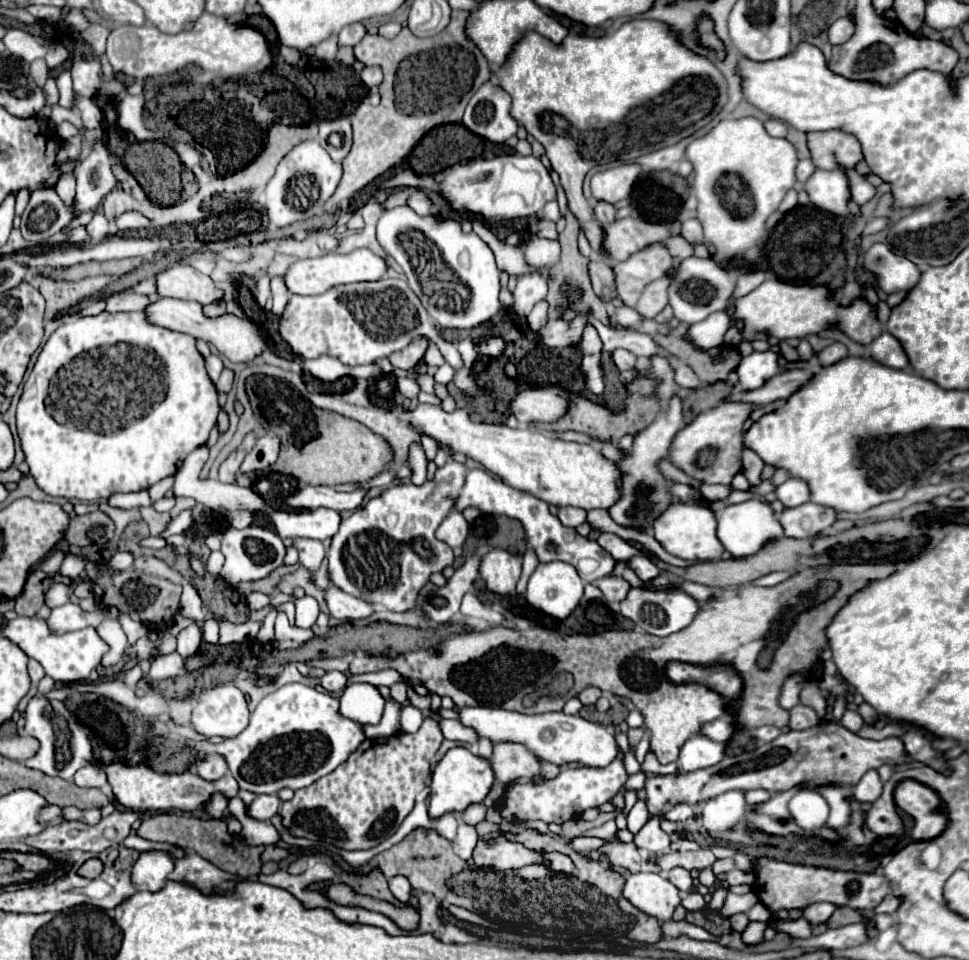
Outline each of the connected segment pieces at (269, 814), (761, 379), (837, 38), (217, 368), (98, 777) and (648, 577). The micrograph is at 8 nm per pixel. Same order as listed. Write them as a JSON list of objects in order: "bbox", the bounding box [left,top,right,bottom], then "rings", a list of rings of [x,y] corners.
[{"bbox":[247,794,281,822],"rings":[[[261,794],[249,806],[247,816],[255,818],[255,820],[267,822],[267,820],[271,820],[279,812],[279,806],[281,806],[281,800],[275,794]]]},{"bbox":[737,350,779,390],"rings":[[[773,350],[753,352],[741,358],[737,366],[737,374],[743,390],[755,390],[763,386],[769,378],[779,374],[779,354]]]},{"bbox":[827,18,855,46],"rings":[[[839,18],[839,20],[835,20],[835,22],[829,26],[829,30],[827,30],[827,34],[829,34],[829,44],[831,44],[831,46],[845,44],[845,42],[853,36],[853,28],[855,28],[855,24],[853,24],[849,18]]]},{"bbox":[205,354,223,380],"rings":[[[213,354],[205,362],[207,362],[207,374],[209,374],[209,378],[217,380],[219,374],[221,374],[221,370],[223,370],[223,362],[217,356],[213,356]]]},{"bbox":[73,764,107,788],"rings":[[[91,764],[91,766],[85,766],[83,770],[79,770],[79,774],[75,774],[73,782],[75,782],[77,786],[103,788],[105,782],[107,782],[107,776],[105,776],[105,770],[103,770],[99,764]]]},{"bbox":[629,556,661,582],"rings":[[[633,556],[633,558],[629,560],[629,564],[631,564],[631,568],[635,570],[635,574],[637,574],[643,582],[651,582],[651,580],[655,580],[655,578],[661,576],[661,570],[659,570],[649,558],[645,558],[645,556]]]}]

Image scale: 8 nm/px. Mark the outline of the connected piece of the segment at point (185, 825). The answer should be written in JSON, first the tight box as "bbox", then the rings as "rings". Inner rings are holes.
{"bbox":[137,812,263,878],"rings":[[[173,812],[173,814],[147,814],[141,820],[141,826],[137,830],[137,834],[145,840],[151,842],[169,842],[175,844],[179,848],[189,848],[193,852],[197,852],[199,856],[203,856],[205,860],[209,860],[211,864],[215,864],[217,868],[231,872],[239,878],[253,878],[259,874],[257,868],[261,868],[259,856],[263,852],[263,846],[259,848],[247,848],[243,840],[231,836],[227,832],[227,822],[225,820],[205,820],[205,818],[195,818],[195,816],[187,816],[185,812]],[[251,858],[257,858],[255,862]],[[251,860],[251,862],[249,862]],[[257,866],[257,868],[255,868]]]}

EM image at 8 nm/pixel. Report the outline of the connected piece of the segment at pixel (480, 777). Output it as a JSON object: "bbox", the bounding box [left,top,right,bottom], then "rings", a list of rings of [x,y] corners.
{"bbox":[429,746,495,820],"rings":[[[463,746],[451,748],[437,762],[437,766],[433,768],[431,778],[429,778],[429,788],[431,788],[431,792],[429,792],[429,816],[435,820],[447,812],[463,812],[469,804],[483,802],[483,798],[487,796],[493,782],[495,782],[495,776],[483,758],[473,756]]]}

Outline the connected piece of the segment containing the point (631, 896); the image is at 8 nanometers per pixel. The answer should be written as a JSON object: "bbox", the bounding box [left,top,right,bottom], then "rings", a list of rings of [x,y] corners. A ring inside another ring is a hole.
{"bbox":[623,872,681,922],"rings":[[[659,872],[631,874],[625,882],[623,896],[641,912],[659,918],[661,922],[671,920],[675,908],[681,904],[679,890]]]}

